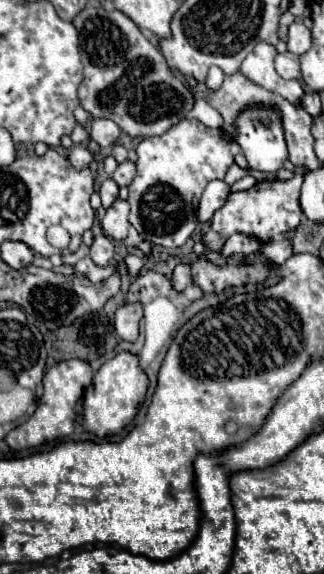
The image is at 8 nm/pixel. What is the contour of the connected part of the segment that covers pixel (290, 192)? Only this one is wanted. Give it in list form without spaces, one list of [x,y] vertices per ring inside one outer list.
[[[295,174],[291,180],[263,180],[257,182],[255,188],[245,192],[235,192],[227,198],[225,206],[219,208],[211,220],[211,230],[203,236],[203,242],[209,250],[221,250],[225,240],[235,234],[243,232],[261,240],[285,234],[287,230],[293,230],[299,226],[301,218],[301,206],[299,206],[299,188],[301,188],[303,176]]]

